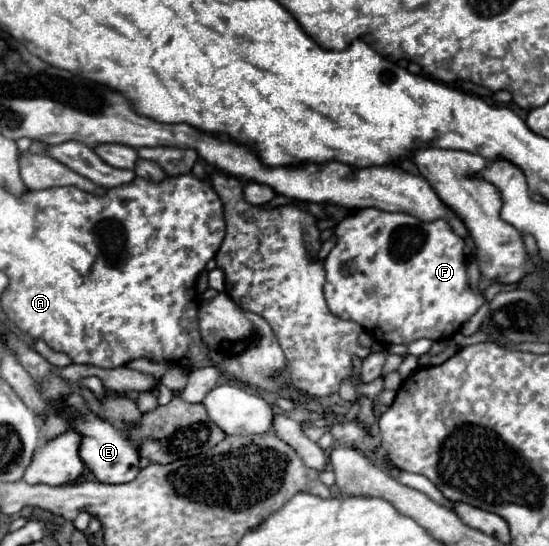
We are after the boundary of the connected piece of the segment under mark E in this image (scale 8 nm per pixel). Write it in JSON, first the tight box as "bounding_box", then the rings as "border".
{"bounding_box":[68,391,140,483],"border":[[[78,391],[76,395],[72,395],[72,399],[68,399],[68,407],[72,407],[76,415],[80,415],[80,419],[76,419],[76,427],[72,429],[76,429],[84,437],[80,445],[80,457],[92,469],[96,479],[100,483],[128,483],[136,479],[136,475],[140,473],[140,455],[138,455],[136,445],[132,445],[132,441],[122,431],[116,431],[108,421],[96,417],[84,405],[84,399]]]}

